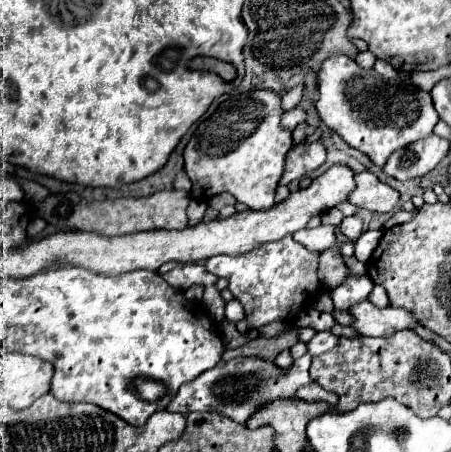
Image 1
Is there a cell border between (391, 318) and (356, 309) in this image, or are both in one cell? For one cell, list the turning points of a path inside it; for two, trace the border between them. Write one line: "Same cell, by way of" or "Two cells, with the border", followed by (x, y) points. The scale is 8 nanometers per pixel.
Same cell, by way of (372, 318)

